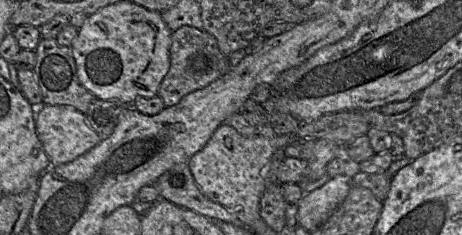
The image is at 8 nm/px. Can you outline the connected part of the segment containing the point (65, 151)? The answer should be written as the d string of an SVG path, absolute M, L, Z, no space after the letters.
M43 105L36 115L36 130L50 166L70 163L102 141L88 124L85 114L63 105Z

